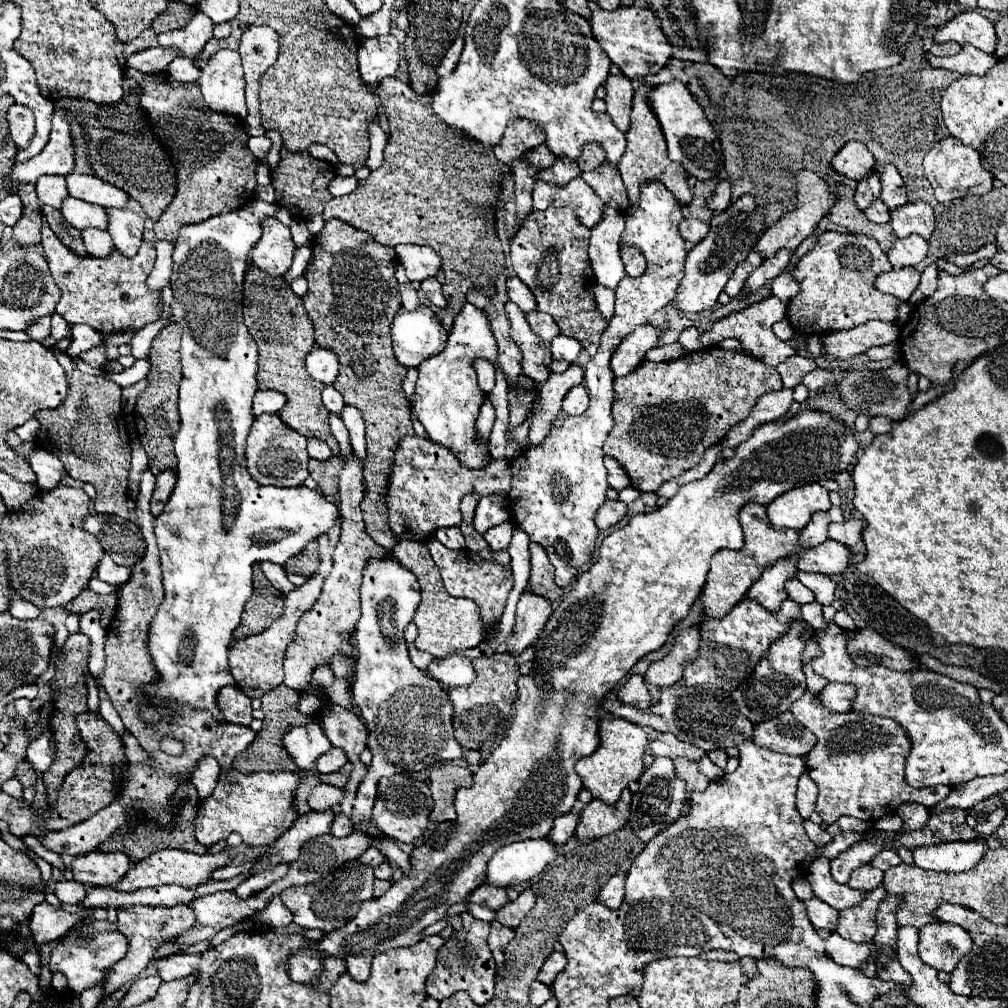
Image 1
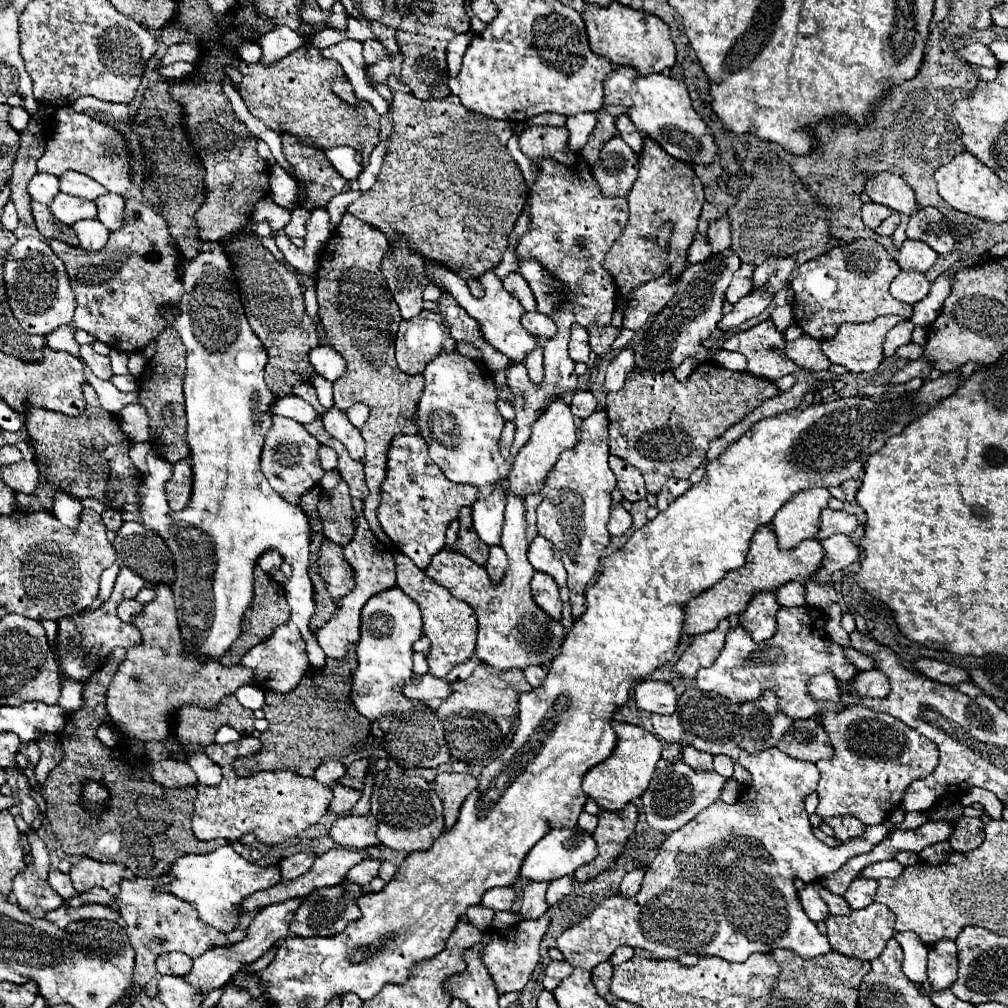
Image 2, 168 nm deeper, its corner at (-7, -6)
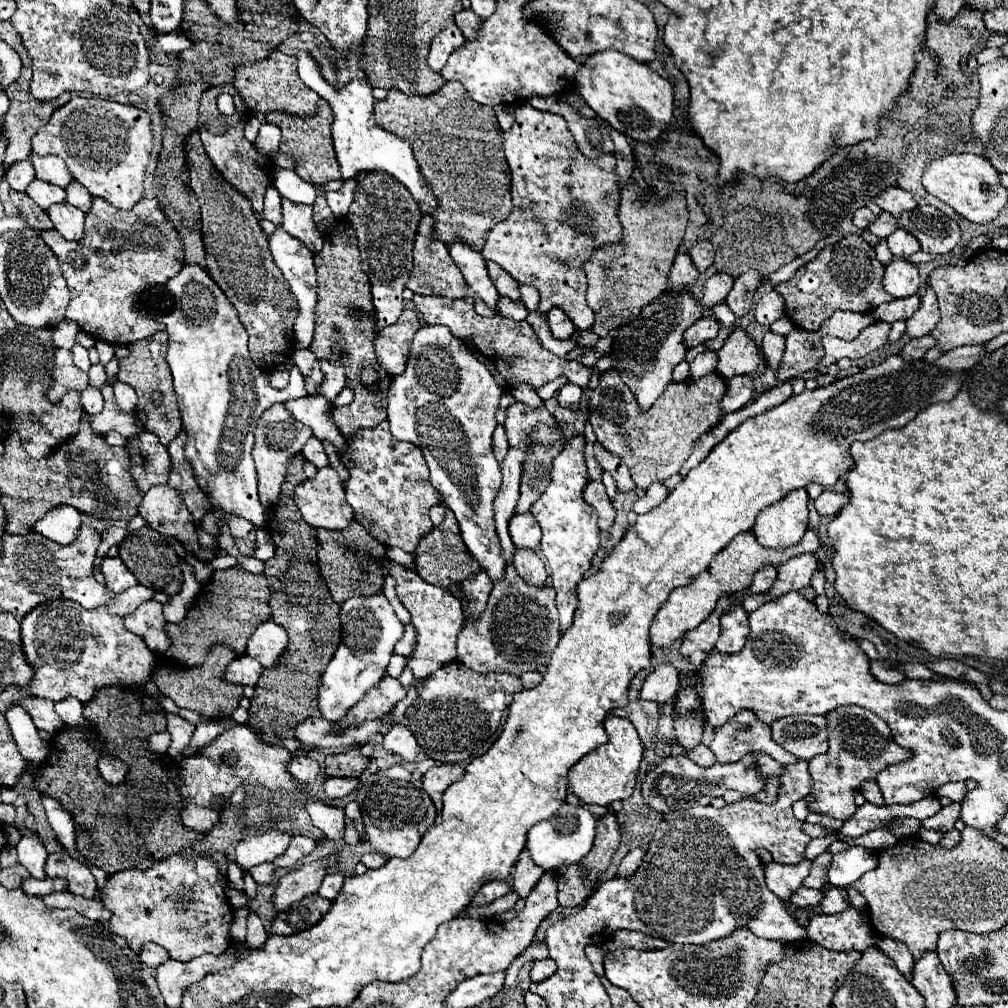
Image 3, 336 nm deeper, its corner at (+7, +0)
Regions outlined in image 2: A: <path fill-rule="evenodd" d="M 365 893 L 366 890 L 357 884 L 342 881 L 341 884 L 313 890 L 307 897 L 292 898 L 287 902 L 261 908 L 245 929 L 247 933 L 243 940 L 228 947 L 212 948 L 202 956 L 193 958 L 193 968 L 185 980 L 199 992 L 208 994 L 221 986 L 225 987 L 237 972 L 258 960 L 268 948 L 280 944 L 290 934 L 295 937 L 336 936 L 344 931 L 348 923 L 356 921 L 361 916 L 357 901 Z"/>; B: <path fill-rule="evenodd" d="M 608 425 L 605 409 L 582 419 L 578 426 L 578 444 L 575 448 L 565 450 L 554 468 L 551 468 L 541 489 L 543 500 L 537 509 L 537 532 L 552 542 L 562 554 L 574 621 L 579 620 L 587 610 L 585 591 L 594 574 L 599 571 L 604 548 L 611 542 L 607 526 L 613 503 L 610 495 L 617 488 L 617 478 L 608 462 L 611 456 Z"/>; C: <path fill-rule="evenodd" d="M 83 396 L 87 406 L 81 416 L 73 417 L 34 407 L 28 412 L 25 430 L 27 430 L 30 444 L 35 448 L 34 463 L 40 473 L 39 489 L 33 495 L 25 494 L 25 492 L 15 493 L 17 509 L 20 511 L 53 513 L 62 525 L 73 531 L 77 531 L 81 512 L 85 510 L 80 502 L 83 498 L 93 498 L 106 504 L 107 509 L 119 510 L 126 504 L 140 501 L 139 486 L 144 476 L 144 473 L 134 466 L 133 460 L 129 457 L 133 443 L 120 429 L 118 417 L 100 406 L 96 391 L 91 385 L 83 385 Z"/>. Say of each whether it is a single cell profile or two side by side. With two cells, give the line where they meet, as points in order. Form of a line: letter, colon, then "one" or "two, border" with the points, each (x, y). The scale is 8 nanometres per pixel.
A: two, border (305, 897), (289, 922), (288, 928), (291, 933)
B: one
C: two, border (80, 500), (61, 490), (54, 497), (52, 504), (53, 512)

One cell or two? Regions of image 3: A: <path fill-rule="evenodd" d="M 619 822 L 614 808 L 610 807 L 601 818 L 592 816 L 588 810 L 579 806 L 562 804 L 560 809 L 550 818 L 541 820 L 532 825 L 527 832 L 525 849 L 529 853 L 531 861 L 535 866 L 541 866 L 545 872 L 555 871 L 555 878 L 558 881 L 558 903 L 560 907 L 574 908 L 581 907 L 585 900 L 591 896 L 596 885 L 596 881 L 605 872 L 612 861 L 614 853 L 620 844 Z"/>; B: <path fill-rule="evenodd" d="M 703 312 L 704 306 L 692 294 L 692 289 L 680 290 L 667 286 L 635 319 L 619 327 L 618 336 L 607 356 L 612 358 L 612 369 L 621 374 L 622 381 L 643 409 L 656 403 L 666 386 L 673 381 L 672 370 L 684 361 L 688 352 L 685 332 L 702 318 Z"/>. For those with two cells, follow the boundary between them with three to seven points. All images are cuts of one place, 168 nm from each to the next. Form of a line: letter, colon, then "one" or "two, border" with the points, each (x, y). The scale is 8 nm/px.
A: two, border (597, 819), (589, 851), (578, 861), (562, 865), (555, 871)
B: one

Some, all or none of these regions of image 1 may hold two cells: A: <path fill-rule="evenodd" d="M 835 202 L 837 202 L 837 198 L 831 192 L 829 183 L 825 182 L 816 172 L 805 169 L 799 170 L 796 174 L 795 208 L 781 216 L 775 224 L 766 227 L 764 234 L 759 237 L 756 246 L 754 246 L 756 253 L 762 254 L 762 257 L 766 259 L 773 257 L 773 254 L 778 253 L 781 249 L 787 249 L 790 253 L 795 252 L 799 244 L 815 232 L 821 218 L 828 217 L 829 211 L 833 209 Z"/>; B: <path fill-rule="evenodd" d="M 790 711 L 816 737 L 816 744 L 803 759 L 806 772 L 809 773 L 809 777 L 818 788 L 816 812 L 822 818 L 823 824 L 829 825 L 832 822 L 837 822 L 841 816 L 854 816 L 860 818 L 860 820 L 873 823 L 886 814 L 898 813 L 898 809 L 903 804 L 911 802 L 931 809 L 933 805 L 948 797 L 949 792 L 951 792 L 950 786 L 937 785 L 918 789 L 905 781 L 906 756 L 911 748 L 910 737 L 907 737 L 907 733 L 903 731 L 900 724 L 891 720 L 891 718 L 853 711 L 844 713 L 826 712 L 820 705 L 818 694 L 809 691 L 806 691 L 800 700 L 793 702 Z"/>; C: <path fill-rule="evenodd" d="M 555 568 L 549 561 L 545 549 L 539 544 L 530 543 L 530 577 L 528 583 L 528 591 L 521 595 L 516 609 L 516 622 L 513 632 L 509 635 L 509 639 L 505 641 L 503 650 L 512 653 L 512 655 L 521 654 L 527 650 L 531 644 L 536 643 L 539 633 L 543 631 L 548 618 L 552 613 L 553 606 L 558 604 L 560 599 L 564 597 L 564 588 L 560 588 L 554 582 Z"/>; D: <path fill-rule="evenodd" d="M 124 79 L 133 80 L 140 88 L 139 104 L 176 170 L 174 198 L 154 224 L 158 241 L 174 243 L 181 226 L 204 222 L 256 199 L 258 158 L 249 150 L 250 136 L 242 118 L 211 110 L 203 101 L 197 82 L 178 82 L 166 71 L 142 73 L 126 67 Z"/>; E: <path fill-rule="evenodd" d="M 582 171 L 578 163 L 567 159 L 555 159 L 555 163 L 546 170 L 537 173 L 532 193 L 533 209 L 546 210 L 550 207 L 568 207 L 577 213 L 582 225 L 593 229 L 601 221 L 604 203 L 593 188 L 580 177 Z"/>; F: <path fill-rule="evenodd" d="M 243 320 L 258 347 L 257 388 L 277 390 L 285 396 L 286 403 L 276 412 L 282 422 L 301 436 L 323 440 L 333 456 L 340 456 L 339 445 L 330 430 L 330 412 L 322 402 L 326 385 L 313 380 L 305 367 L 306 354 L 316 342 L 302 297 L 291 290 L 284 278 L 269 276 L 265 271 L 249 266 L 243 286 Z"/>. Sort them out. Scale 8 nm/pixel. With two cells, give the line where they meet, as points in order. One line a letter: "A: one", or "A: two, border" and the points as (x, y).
A: one
B: one
C: two, border (528, 591), (537, 593), (553, 605)
D: one
E: two, border (579, 177), (574, 177), (560, 187), (543, 181), (536, 183)
F: one

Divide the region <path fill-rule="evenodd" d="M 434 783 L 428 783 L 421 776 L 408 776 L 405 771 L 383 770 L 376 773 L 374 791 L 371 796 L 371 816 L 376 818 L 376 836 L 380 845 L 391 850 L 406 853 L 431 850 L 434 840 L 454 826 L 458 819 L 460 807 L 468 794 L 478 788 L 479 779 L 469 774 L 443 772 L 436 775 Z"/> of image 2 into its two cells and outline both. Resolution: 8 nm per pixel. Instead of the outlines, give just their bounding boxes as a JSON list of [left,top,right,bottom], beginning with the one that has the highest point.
[[371,770,445,853],[433,771,479,830]]

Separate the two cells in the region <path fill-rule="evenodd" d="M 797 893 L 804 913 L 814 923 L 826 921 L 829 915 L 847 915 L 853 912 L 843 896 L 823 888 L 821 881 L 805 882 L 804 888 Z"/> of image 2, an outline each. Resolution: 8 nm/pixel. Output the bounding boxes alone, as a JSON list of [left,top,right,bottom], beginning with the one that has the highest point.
[[797,881,829,923],[820,888,853,915]]

